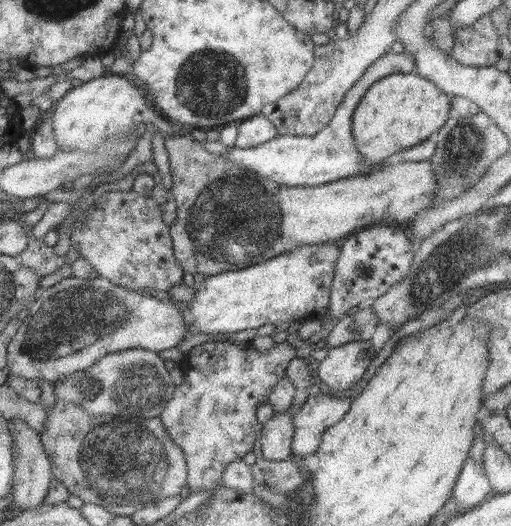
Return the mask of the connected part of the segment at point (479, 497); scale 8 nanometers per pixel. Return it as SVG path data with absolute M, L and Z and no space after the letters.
M472 457L466 458L451 497L456 501L456 507L471 510L480 506L491 494L492 486L484 463L479 464Z

